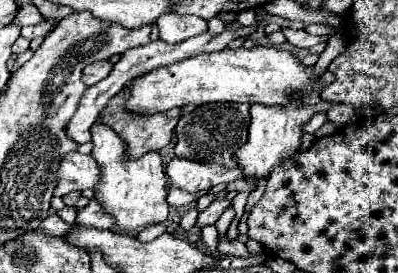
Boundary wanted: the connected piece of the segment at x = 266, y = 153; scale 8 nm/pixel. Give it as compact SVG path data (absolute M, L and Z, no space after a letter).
M296 97L288 99L288 103L296 103L296 109L290 109L288 105L252 105L250 107L250 115L252 115L250 135L248 135L248 141L240 147L240 151L236 151L236 163L244 167L244 179L252 185L256 185L256 179L268 177L268 173L276 163L282 163L284 159L292 157L292 153L296 153L300 145L300 137L302 137L300 127L314 113L326 111L332 105L328 101L306 105L302 99L296 99Z

